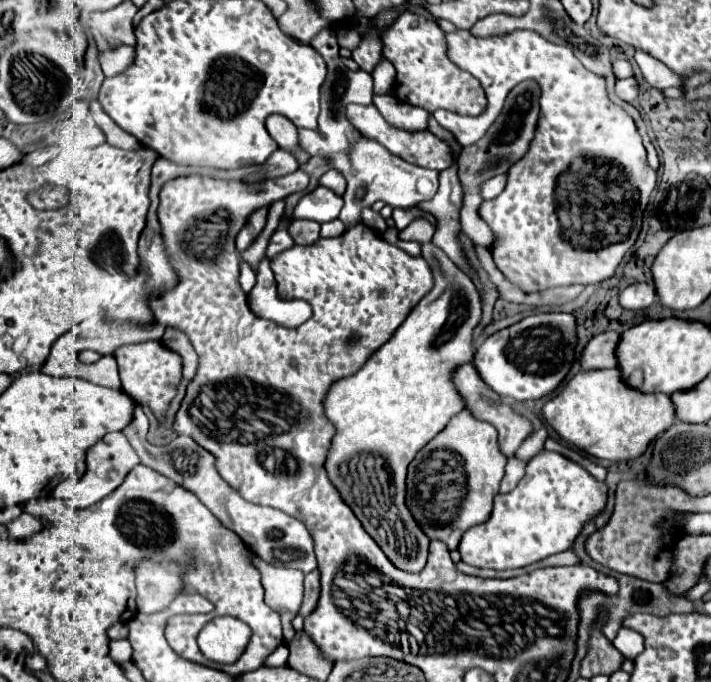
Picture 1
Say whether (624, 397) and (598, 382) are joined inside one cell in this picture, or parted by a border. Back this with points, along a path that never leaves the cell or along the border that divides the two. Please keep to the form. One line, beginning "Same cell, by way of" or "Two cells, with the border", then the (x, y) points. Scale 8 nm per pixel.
Same cell, by way of (607, 397)

